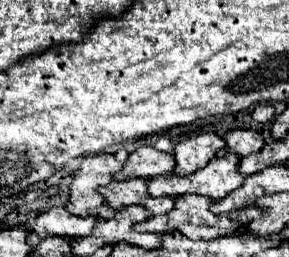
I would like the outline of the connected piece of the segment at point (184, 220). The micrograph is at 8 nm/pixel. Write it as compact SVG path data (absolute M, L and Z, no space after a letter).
M178 195L174 197L174 209L166 215L168 225L174 231L184 233L190 239L218 239L236 233L242 221L232 221L228 215L210 213L212 201L198 195Z

